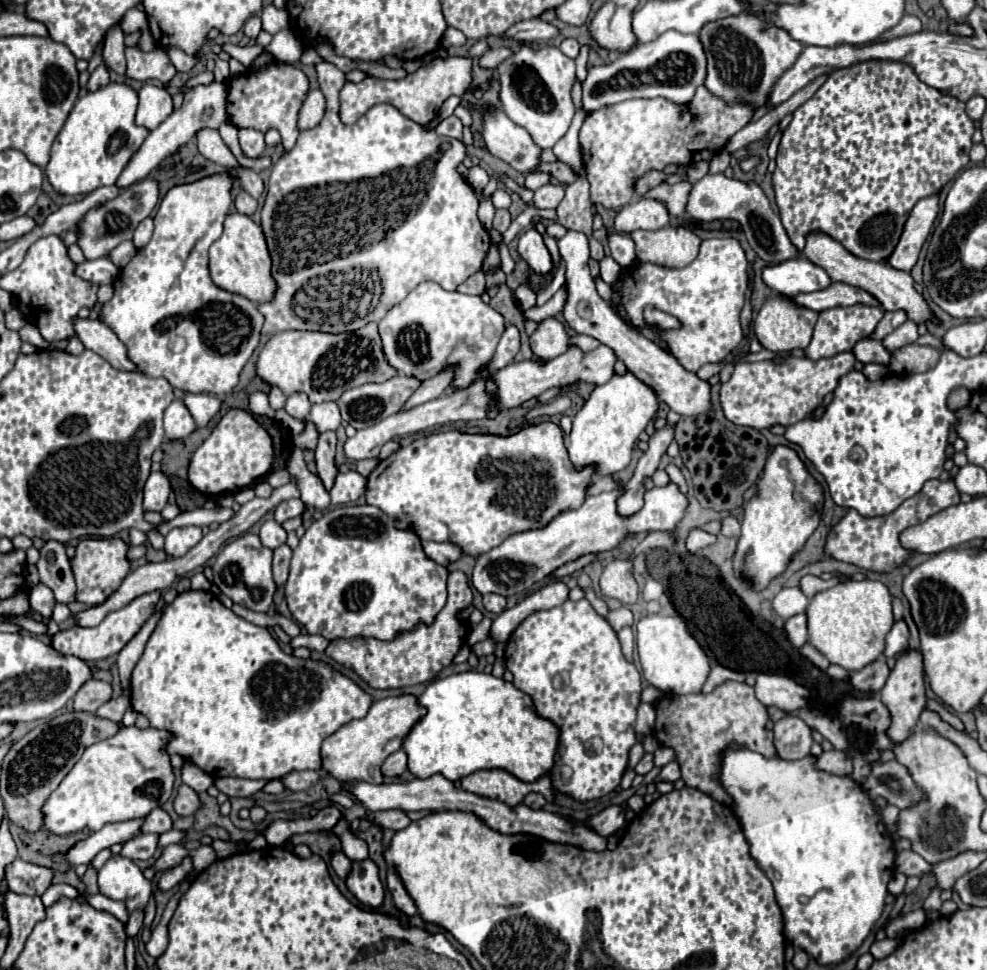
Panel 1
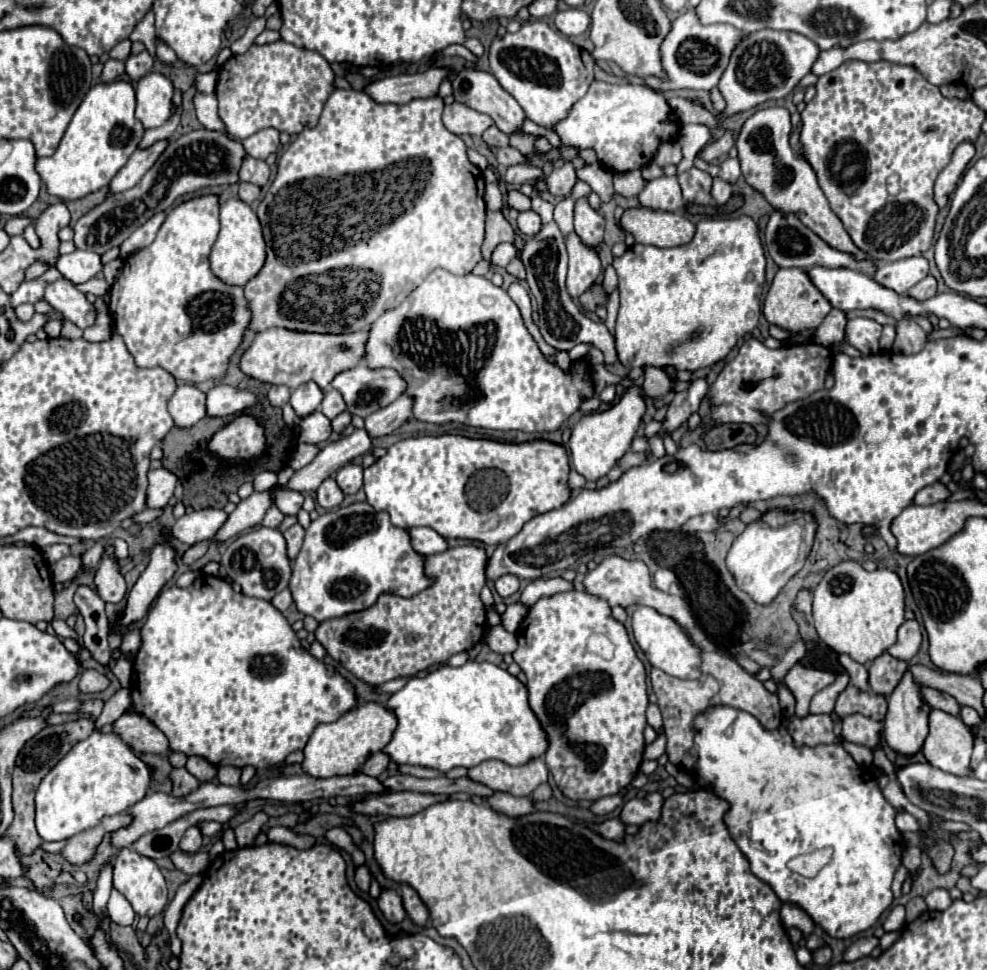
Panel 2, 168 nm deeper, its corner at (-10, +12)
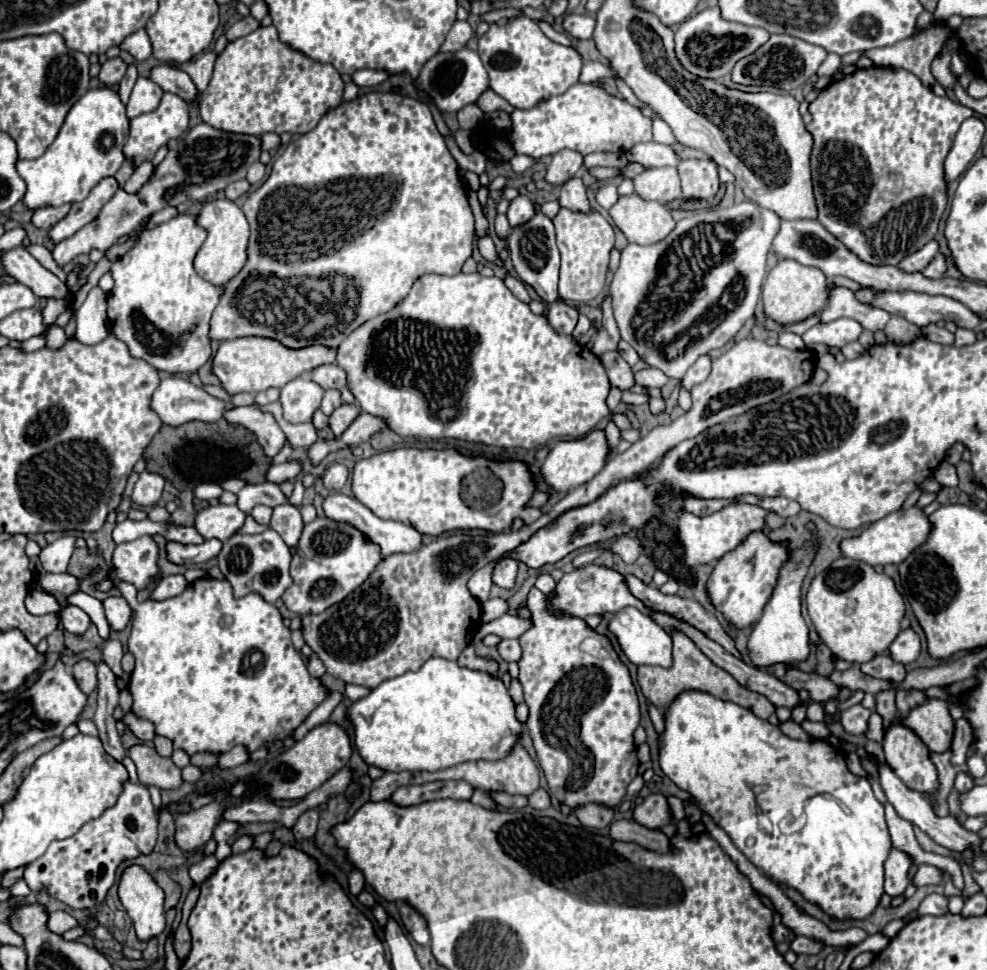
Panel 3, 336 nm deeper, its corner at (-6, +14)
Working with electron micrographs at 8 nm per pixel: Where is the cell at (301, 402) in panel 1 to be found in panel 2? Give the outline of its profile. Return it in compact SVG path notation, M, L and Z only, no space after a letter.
M306 382L290 394L290 406L294 408L298 418L306 418L320 408L322 398L324 398L324 392L320 390L320 386L316 382Z

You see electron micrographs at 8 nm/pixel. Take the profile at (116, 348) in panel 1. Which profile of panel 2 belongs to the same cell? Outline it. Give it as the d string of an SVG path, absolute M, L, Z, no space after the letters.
M66 278L50 282L44 292L44 300L60 312L66 320L74 322L78 328L88 328L94 324L94 306L86 296Z

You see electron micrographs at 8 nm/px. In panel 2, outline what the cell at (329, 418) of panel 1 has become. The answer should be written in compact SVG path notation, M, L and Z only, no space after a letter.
M330 388L330 390L326 390L326 394L324 394L324 400L322 400L322 404L320 404L320 410L322 410L324 416L328 416L328 418L332 420L332 418L336 418L340 412L346 410L346 402L344 402L344 398L342 398L342 394L340 394L338 390Z

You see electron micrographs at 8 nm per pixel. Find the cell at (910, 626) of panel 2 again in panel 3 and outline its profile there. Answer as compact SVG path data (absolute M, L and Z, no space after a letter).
M906 628L890 646L890 658L900 664L910 664L920 654L920 638L912 628Z

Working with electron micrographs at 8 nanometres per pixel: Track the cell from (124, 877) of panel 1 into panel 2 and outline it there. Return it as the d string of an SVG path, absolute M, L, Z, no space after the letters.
M122 848L116 862L114 862L114 888L126 896L126 900L132 904L136 916L156 916L160 914L168 904L168 890L166 880L156 866L154 860L134 852L132 848Z

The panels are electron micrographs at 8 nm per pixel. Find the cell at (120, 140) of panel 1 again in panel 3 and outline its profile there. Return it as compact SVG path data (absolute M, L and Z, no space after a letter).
M102 86L88 90L68 112L64 126L50 148L36 160L20 160L18 174L24 178L28 190L24 204L32 210L40 206L60 206L66 202L80 202L106 176L114 176L124 162L124 144L128 140L130 120L126 106L114 88Z

